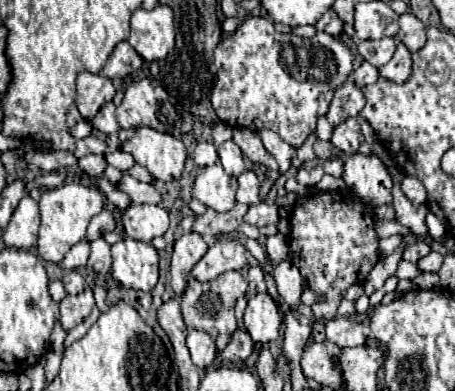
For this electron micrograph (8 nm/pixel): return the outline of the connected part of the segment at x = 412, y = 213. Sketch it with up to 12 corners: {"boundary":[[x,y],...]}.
{"boundary":[[402,171],[392,175],[396,221],[428,239],[428,209],[412,205],[400,189]]}

